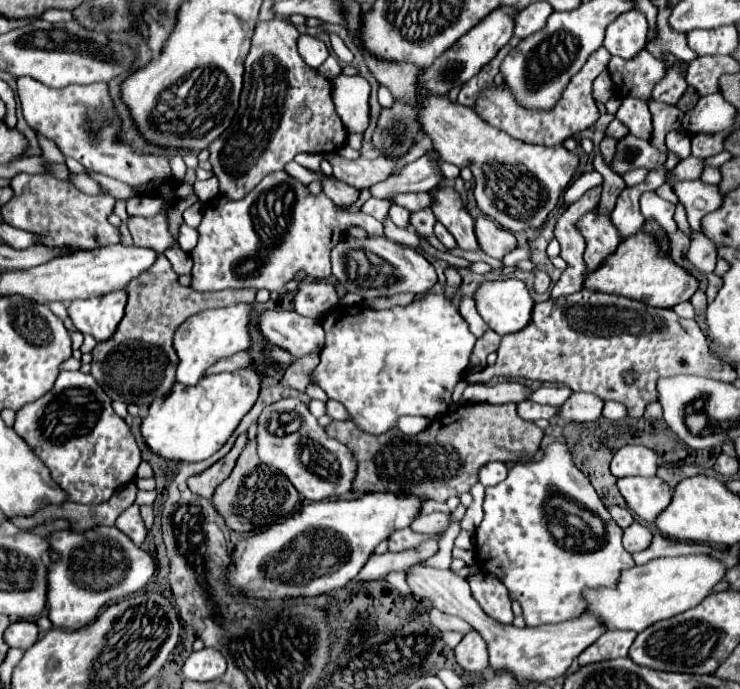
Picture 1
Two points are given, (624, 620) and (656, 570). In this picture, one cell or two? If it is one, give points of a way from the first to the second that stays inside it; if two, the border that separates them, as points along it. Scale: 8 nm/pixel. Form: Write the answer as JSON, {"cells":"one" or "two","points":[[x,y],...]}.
{"cells":"one","points":[[643,596]]}

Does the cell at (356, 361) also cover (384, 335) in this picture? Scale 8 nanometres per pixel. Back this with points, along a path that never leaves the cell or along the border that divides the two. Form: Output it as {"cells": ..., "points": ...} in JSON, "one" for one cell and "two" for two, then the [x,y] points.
{"cells":"one","points":[[374,354]]}

